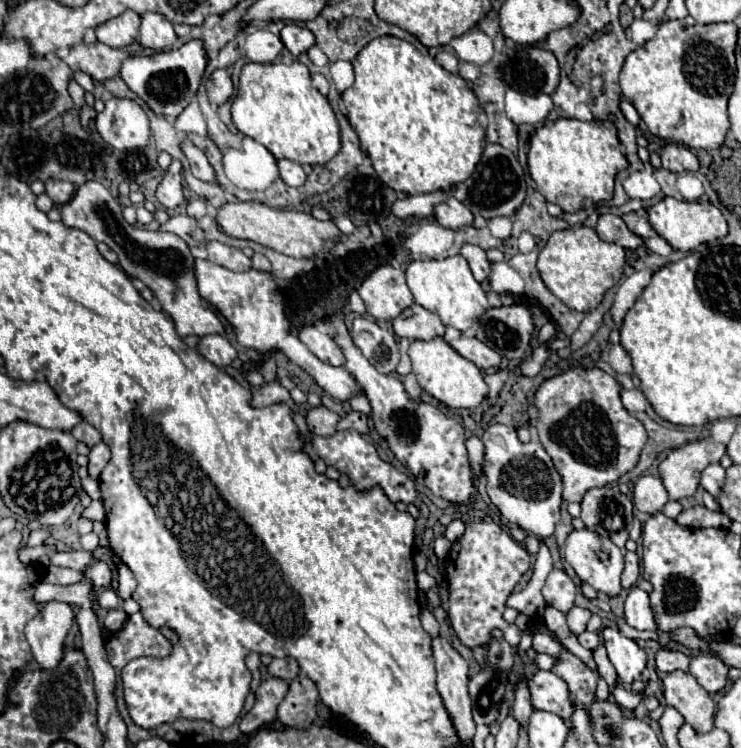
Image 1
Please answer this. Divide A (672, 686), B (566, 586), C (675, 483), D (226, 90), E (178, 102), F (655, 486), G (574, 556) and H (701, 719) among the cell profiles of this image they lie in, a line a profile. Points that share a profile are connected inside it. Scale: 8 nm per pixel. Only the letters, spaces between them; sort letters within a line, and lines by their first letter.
A H
B
C
D
E
F
G

